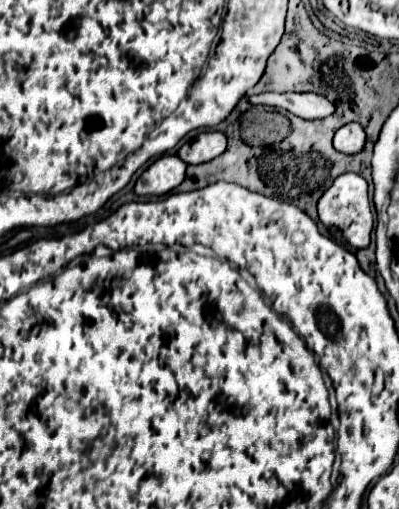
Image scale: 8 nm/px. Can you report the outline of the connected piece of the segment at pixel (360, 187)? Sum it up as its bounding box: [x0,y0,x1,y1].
[317,172,373,248]

